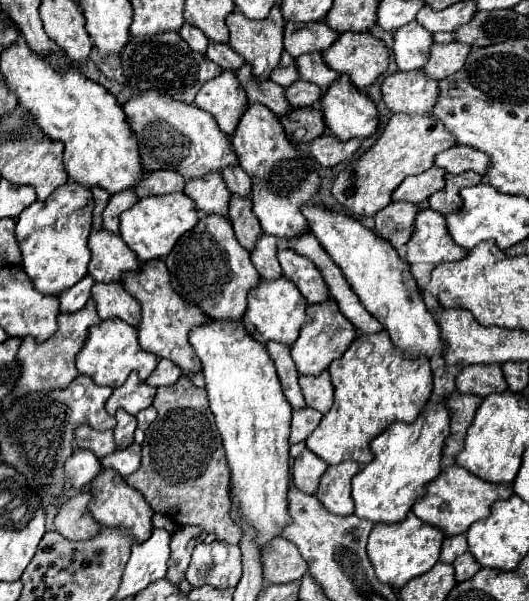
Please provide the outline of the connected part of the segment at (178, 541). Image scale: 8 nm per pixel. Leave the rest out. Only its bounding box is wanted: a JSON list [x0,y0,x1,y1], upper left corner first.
[165,527,205,585]

